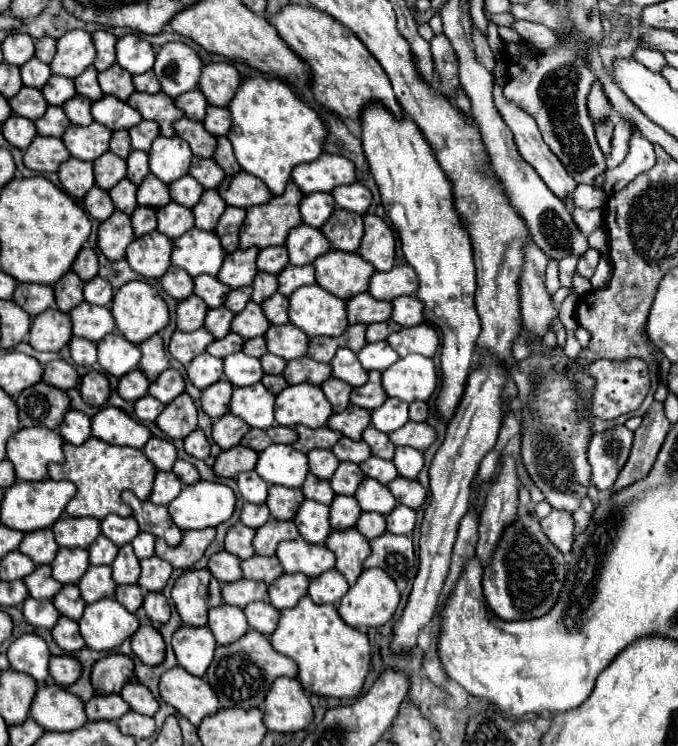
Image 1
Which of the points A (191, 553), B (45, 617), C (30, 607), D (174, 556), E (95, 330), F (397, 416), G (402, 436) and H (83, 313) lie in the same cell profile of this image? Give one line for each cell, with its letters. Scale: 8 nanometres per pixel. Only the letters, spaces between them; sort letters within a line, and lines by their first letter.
A D
B C
E H
F
G

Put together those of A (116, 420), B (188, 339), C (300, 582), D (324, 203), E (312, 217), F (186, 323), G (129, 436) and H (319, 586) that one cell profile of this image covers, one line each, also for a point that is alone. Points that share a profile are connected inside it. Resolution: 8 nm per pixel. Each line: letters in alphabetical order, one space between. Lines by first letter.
A G
B
C
D E
F
H

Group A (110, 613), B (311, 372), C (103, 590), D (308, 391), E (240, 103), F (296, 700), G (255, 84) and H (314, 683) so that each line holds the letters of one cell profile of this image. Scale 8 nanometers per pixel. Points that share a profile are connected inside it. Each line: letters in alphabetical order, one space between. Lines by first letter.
A
B
C
D
E G
F
H

